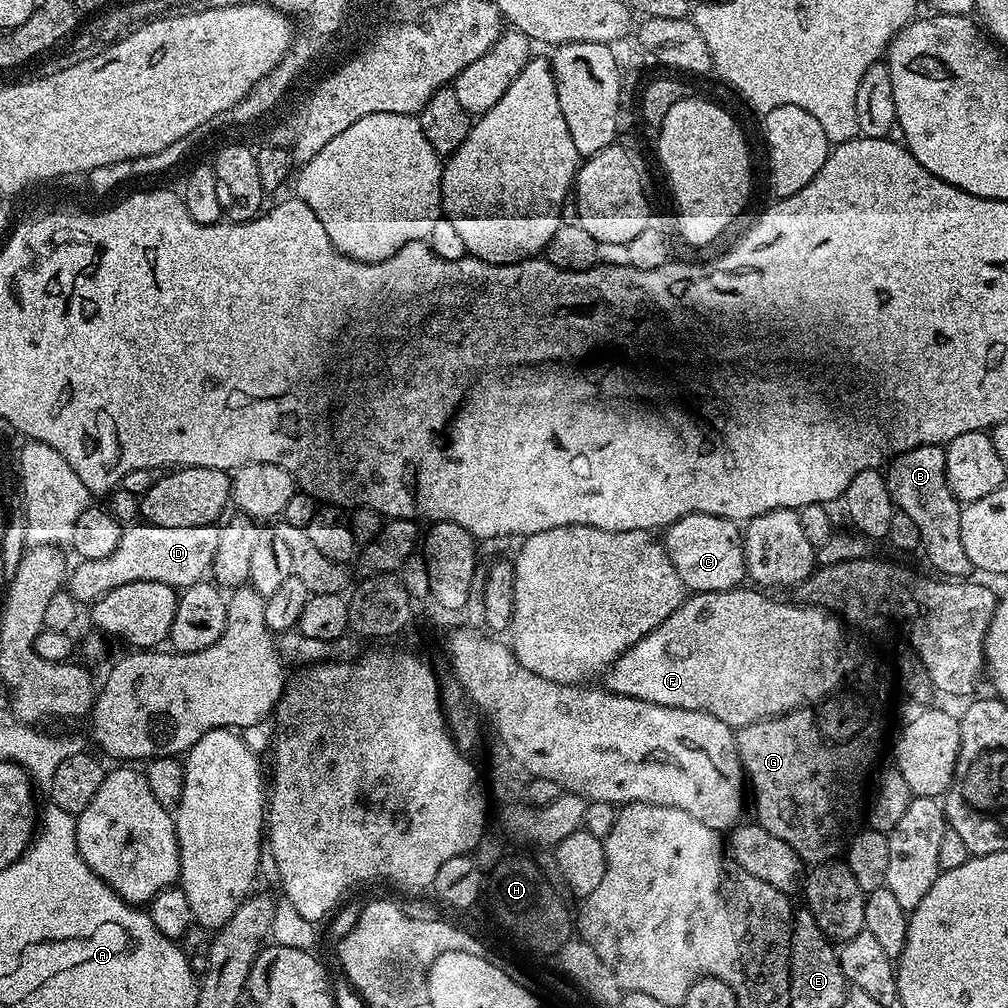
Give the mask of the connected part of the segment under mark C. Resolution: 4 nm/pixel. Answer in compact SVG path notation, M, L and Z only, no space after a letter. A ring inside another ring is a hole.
M690 514L668 525L662 536L662 543L664 549L668 551L670 562L674 562L674 570L678 570L678 578L682 578L689 593L725 592L731 588L741 587L745 583L744 534L741 525L735 520L728 520L725 516Z

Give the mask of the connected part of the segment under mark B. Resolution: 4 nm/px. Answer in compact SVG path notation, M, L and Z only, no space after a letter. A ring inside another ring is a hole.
M938 444L918 446L904 452L890 461L886 468L888 490L897 509L910 514L910 519L918 525L922 552L937 568L935 571L946 578L964 578L973 571L966 549L962 547L962 505L948 485L946 454Z

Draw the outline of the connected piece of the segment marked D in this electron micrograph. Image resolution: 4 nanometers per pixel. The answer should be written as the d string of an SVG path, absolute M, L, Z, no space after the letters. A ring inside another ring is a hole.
M133 522L121 531L118 546L104 558L81 559L76 569L66 576L66 591L77 605L91 606L110 590L130 582L162 582L183 590L201 583L211 571L218 526L203 524L198 527L154 526L147 522Z

